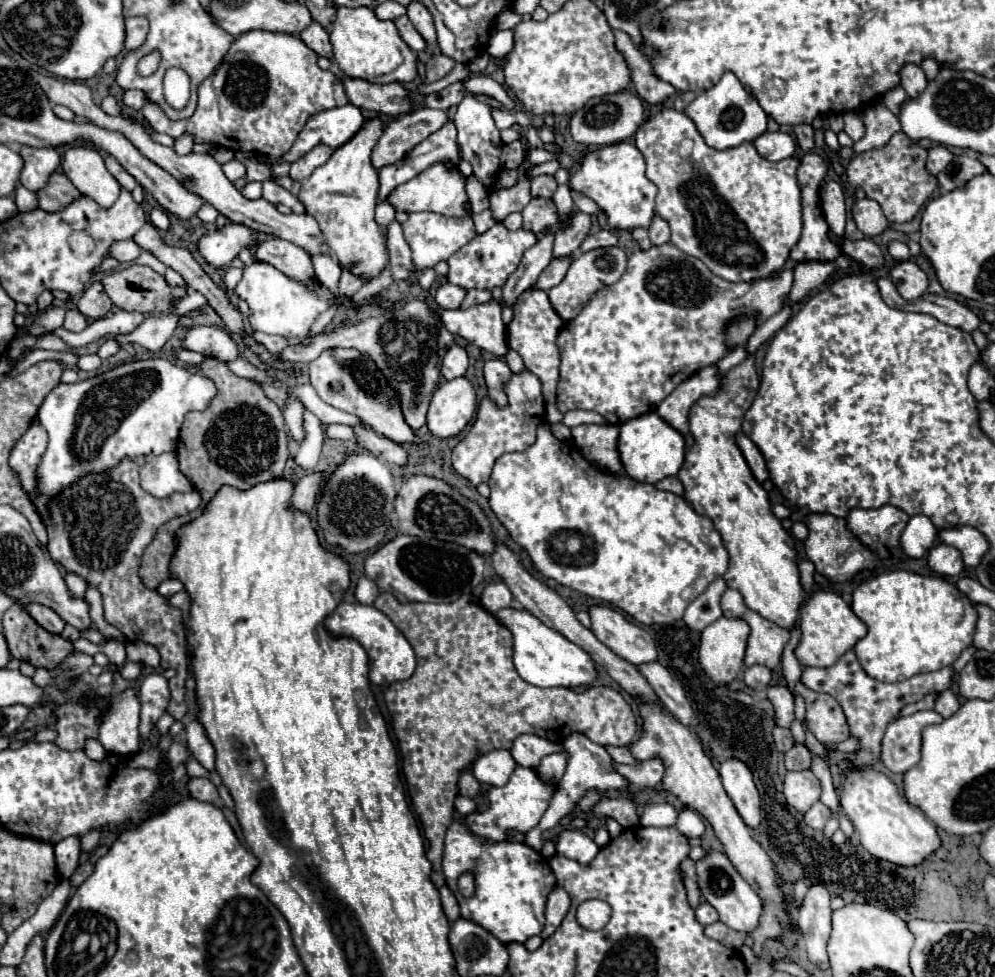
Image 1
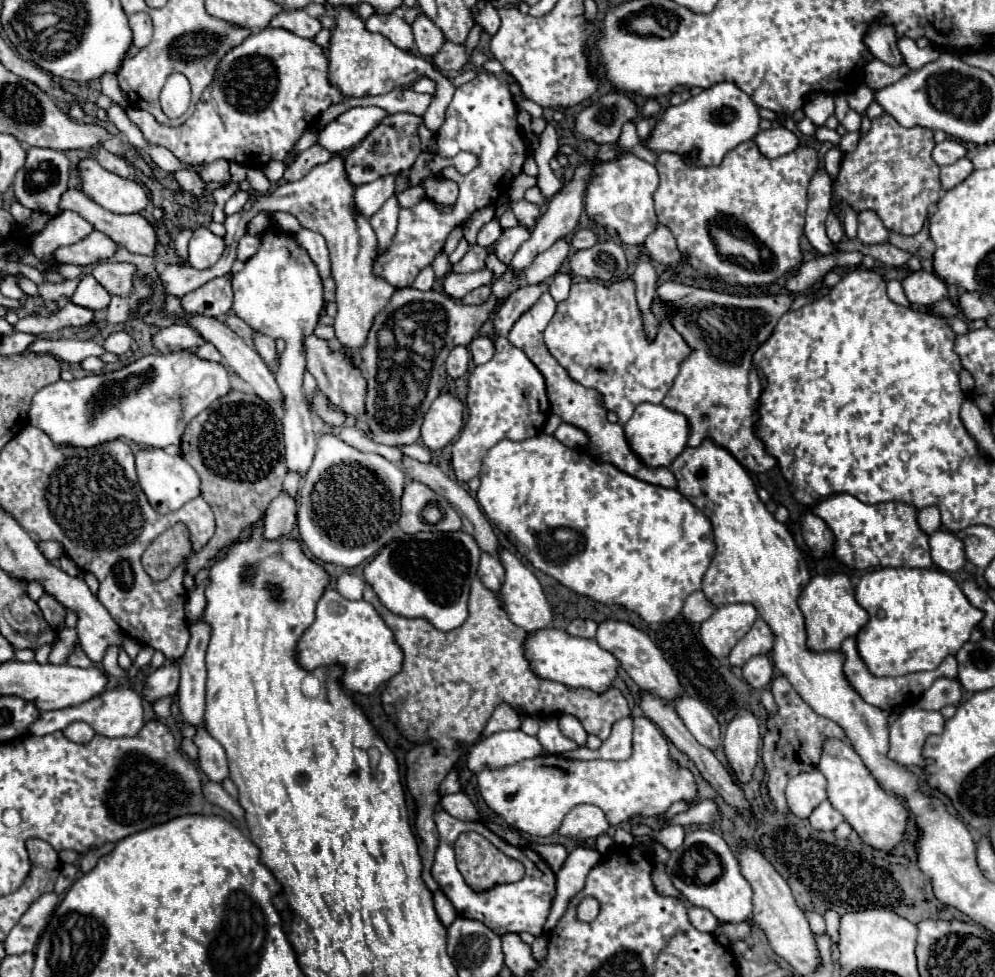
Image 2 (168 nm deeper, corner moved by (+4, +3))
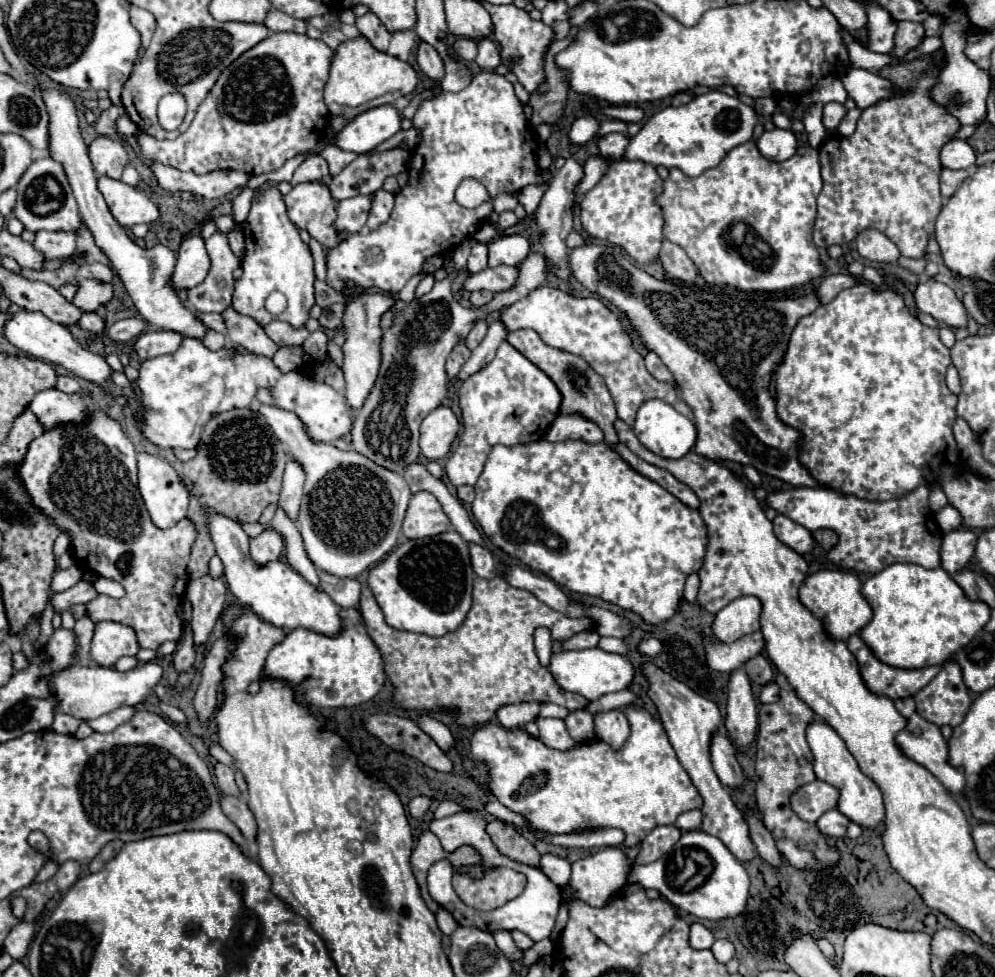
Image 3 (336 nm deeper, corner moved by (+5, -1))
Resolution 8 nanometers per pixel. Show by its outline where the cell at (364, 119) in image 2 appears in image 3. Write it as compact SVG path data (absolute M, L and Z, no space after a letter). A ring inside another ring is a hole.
M380 105L356 115L336 135L342 151L366 153L400 131L400 111L394 105Z

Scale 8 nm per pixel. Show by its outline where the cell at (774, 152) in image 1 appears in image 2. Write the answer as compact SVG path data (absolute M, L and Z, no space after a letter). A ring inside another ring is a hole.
M773 127L767 131L759 131L755 137L755 143L765 157L773 159L773 157L781 157L795 151L795 147L799 145L799 139L793 131L785 127Z

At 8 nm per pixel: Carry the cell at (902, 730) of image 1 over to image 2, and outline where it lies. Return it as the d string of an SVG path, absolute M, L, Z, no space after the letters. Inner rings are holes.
M917 705L907 707L891 725L889 759L905 767L925 767L929 761L923 757L923 745L929 735L943 731L945 719L937 711L925 711Z

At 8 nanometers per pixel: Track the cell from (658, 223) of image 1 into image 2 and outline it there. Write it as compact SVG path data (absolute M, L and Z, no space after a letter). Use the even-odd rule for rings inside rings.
M659 225L645 241L645 249L649 251L651 259L665 265L665 267L675 267L681 263L683 255L677 249L675 237L671 235L671 231L665 225Z

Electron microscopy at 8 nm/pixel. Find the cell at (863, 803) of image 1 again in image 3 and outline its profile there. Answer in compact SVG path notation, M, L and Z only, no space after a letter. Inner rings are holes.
M814 721L808 731L808 745L812 749L814 755L814 773L820 781L830 783L832 787L838 789L840 797L838 797L838 805L836 809L846 815L850 821L858 823L864 829L876 829L882 821L884 821L884 805L882 805L882 793L876 787L876 783L872 779L868 779L856 759L852 757L852 753L846 749L846 743L840 739L840 735L824 721Z

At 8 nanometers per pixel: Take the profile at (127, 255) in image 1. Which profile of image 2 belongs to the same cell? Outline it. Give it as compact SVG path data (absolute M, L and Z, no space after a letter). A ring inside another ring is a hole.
M93 231L83 241L67 247L57 247L53 259L63 265L91 265L109 259L117 251L117 245L103 233Z

